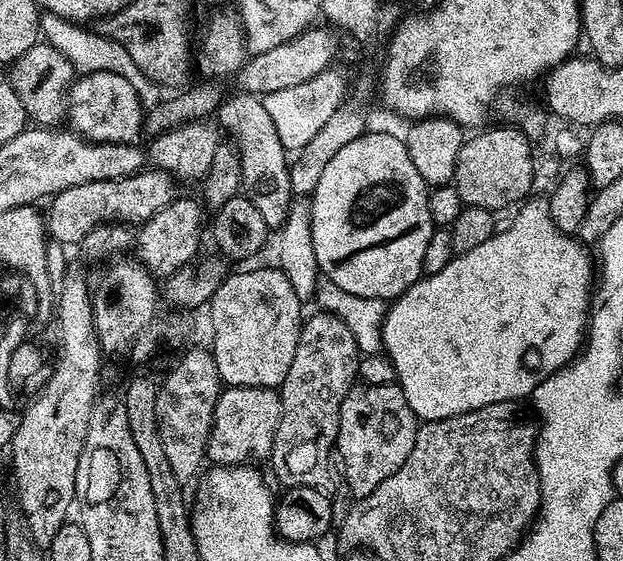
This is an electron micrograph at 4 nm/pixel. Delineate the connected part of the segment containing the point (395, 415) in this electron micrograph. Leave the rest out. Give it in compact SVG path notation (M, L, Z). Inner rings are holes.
M355 385L344 397L338 414L337 458L342 458L342 471L350 486L351 496L372 493L380 481L388 481L412 453L420 420L408 405L402 388L397 385L367 387Z

